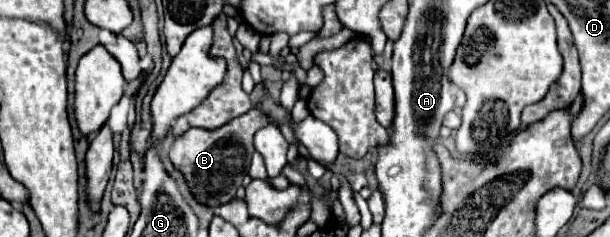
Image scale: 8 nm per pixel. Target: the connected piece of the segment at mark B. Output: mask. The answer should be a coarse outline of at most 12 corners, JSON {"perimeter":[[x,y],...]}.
{"perimeter":[[268,117],[190,129],[170,159],[200,203],[236,197]]}

